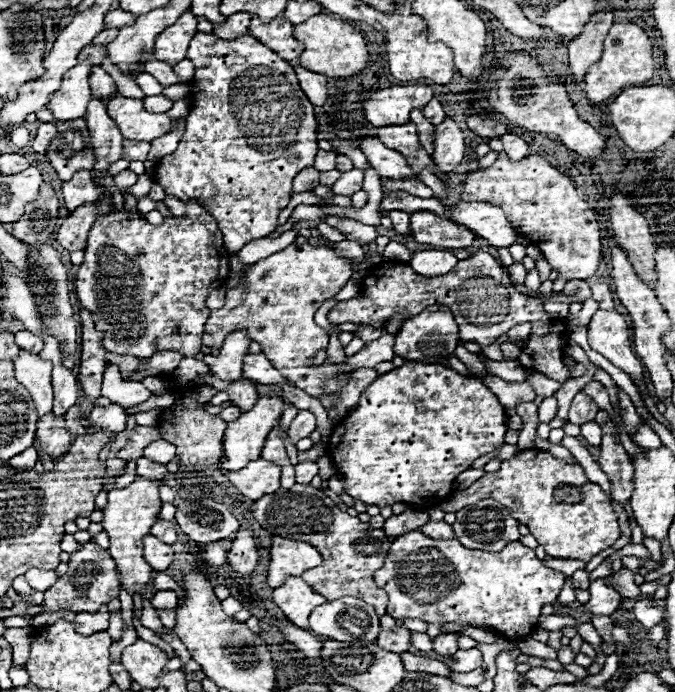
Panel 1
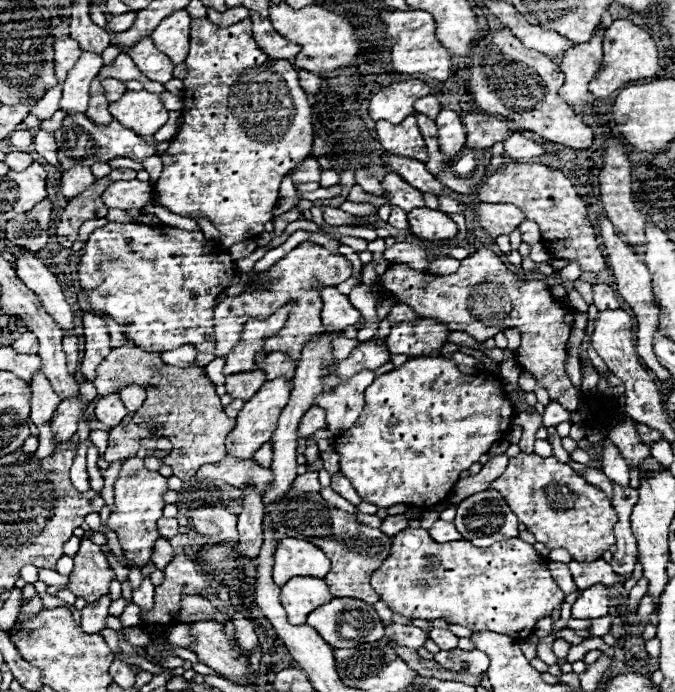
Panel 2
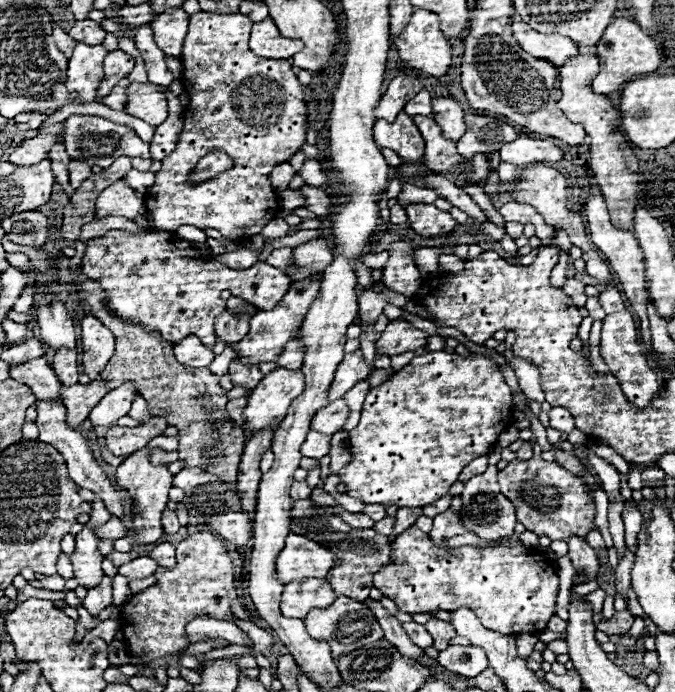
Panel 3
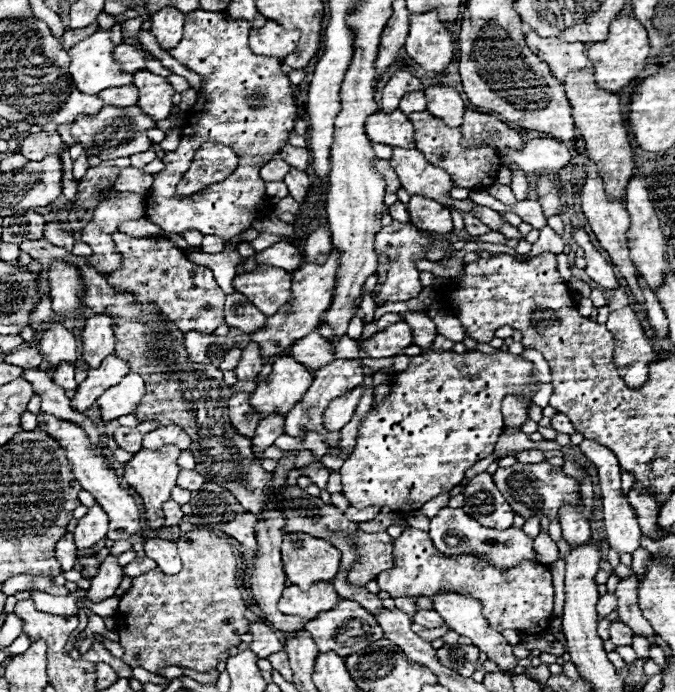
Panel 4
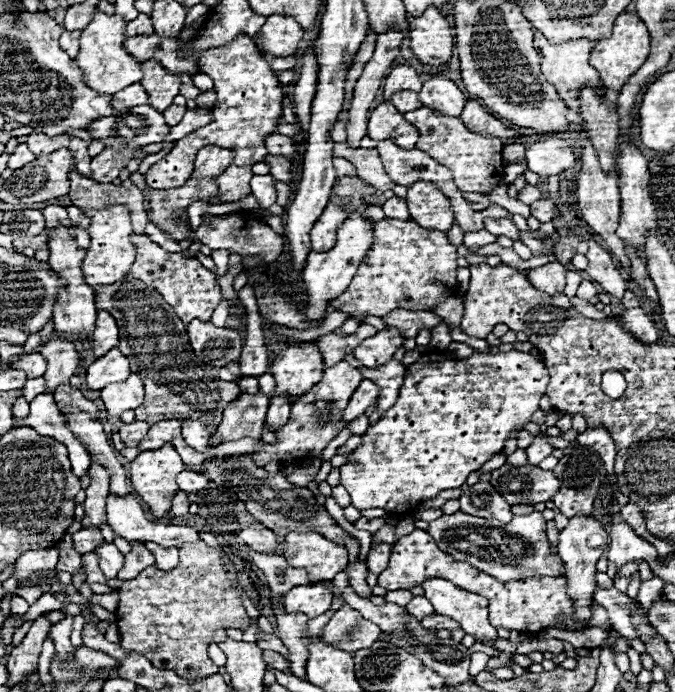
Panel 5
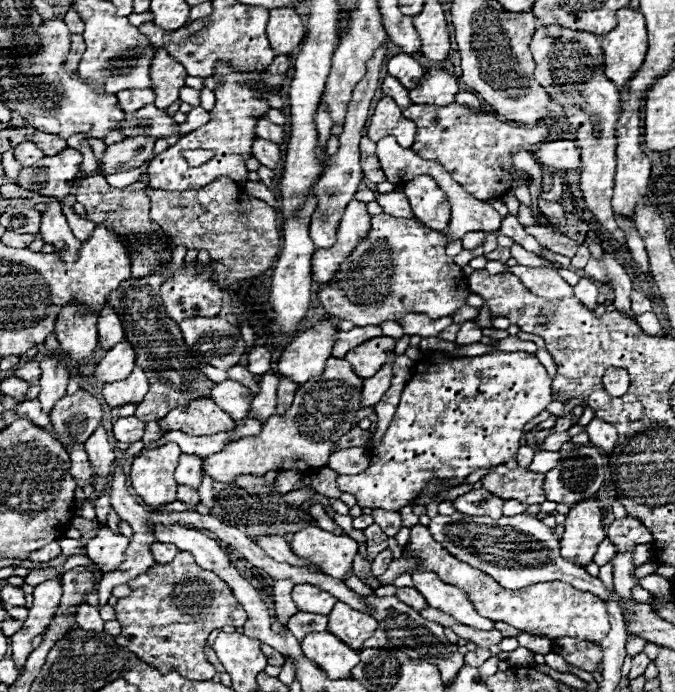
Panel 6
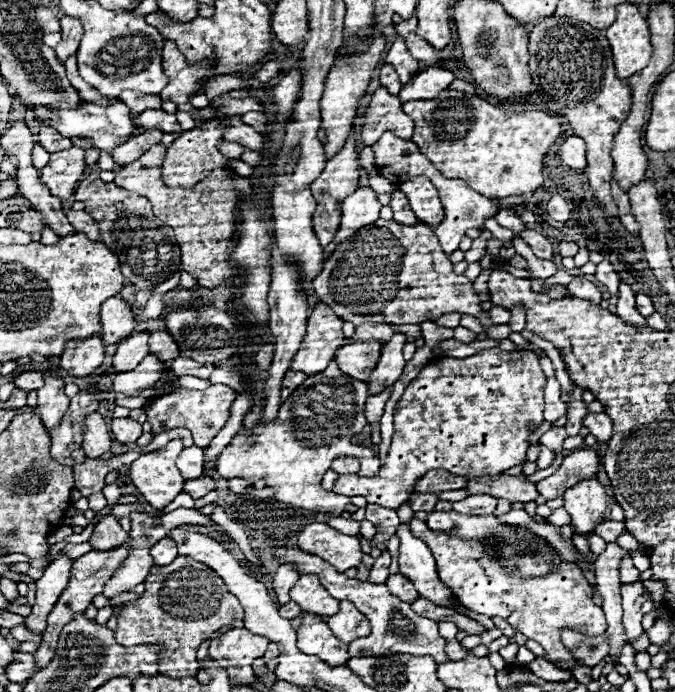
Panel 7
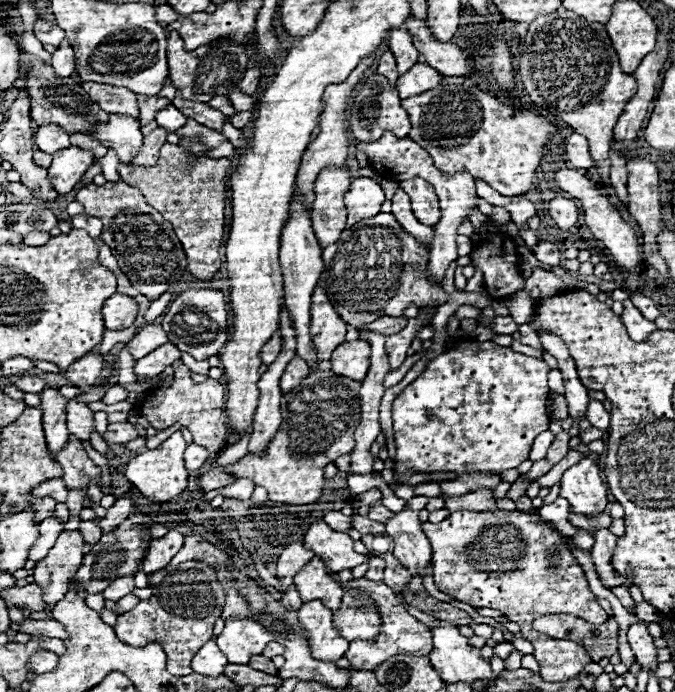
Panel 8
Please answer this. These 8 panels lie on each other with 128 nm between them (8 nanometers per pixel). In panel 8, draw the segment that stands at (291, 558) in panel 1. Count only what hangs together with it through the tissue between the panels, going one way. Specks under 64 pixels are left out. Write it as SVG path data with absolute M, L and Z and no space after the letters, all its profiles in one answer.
M314 522L306 536L304 546L320 556L332 572L340 572L344 568L356 568L368 560L366 554L358 554L354 550L354 540L346 532L332 530L326 522Z

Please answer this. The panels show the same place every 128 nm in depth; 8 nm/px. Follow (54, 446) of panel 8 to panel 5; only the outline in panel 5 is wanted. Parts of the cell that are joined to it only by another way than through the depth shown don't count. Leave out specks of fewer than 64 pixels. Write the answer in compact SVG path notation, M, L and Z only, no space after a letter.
M52 338L42 346L40 354L48 362L48 370L44 374L46 392L54 394L60 384L66 384L70 376L74 376L74 370L78 366L78 352L74 350L74 344L70 340Z

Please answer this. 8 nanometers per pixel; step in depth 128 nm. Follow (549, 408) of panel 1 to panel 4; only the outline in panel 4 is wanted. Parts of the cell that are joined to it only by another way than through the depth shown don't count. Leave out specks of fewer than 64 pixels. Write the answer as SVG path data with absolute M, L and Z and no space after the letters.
M554 414L554 418L552 418L552 428L554 428L556 432L562 432L562 434L572 434L572 432L574 432L572 422L570 422L564 414Z

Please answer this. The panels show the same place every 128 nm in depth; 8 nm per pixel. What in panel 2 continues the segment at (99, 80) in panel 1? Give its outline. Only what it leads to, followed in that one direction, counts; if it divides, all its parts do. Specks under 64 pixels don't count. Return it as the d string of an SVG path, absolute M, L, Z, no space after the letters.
M108 78L108 80L104 80L104 82L102 82L102 88L104 88L104 92L106 92L106 98L108 98L108 102L114 102L114 100L118 100L118 96L122 96L122 92L126 92L126 86L124 86L124 82L120 82L120 80L114 80L114 78Z

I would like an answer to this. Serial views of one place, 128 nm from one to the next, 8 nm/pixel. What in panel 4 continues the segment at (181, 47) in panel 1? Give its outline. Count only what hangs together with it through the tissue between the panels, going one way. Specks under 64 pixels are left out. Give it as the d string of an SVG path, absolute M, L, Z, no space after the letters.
M166 6L160 8L152 18L152 28L150 32L156 36L158 44L164 50L170 50L178 44L178 40L182 40L182 26L184 26L184 14L174 8L174 6Z

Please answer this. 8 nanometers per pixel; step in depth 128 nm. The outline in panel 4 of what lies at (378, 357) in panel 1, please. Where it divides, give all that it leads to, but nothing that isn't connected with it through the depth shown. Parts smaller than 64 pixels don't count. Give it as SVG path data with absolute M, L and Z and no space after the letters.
M334 360L332 364L326 364L322 366L316 376L314 376L314 382L310 386L310 390L306 392L306 396L286 414L286 434L288 436L304 436L306 432L318 432L322 436L322 442L326 446L336 446L340 442L340 434L338 432L326 432L324 424L322 424L322 414L324 410L328 408L330 400L338 398L338 396L344 396L346 392L350 392L350 388L356 388L360 386L364 380L364 374L362 374L362 368L356 360Z

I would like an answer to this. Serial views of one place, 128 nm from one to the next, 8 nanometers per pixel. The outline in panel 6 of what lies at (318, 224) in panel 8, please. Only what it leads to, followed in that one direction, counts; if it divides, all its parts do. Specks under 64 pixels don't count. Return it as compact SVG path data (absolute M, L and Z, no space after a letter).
M380 46L376 50L376 54L372 56L372 60L368 62L368 70L364 74L364 78L358 82L358 86L354 88L352 100L348 104L348 114L346 114L346 122L344 122L344 130L338 136L340 138L340 148L336 154L332 154L326 162L326 168L322 172L322 176L318 178L318 182L314 184L314 194L318 200L318 206L314 210L314 214L310 216L310 238L314 240L316 248L330 248L336 240L336 230L342 218L342 212L346 208L346 204L354 198L358 184L364 178L364 172L360 168L360 138L364 134L364 126L366 126L366 118L368 118L368 110L370 110L370 102L374 98L374 90L378 86L380 80L380 70L382 70L382 62L386 58L386 46Z

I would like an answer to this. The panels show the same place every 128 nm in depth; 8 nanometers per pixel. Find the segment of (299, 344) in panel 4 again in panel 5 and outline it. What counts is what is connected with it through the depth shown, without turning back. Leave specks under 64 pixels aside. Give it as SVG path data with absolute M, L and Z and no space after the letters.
M360 324L354 334L340 336L340 334L326 334L314 340L322 352L322 358L326 364L338 364L338 360L344 358L344 354L350 354L362 340L374 336L378 330L370 324Z

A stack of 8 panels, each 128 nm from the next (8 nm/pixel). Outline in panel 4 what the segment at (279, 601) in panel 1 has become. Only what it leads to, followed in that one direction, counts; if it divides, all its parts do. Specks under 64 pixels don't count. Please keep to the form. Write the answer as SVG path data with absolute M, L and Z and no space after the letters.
M316 582L310 590L300 590L298 586L286 586L284 594L278 602L278 610L282 614L300 616L304 620L312 620L318 612L326 612L336 606L338 594L332 582Z

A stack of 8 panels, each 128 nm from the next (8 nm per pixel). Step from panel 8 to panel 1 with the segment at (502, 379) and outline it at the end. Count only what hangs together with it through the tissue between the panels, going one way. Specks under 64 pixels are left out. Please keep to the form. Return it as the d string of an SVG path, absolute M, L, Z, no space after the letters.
M410 360L388 374L378 376L362 396L358 408L342 420L328 438L328 452L344 478L346 494L368 506L392 506L396 502L430 506L440 504L452 492L454 480L470 464L504 444L506 412L480 378L466 378L442 364Z

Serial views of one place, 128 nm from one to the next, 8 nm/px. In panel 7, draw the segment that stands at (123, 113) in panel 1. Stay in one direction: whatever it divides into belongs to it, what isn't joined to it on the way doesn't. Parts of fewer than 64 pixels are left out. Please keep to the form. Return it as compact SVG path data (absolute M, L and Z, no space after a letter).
M166 40L164 52L162 52L162 68L168 76L168 86L160 92L162 100L172 100L174 104L186 104L194 92L202 92L202 86L216 78L218 74L212 74L214 62L202 60L196 64L186 64L186 58L182 52L178 52L178 46L172 40Z

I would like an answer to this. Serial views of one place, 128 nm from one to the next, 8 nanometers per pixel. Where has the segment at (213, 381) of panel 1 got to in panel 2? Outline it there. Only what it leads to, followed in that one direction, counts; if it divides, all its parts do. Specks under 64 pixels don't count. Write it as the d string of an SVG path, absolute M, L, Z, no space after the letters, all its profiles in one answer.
M252 370L252 372L240 372L238 376L228 376L226 378L226 392L232 398L240 400L250 400L260 386L266 382L266 374L262 370Z

